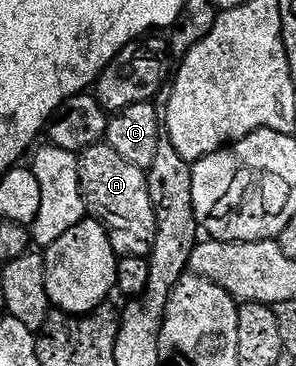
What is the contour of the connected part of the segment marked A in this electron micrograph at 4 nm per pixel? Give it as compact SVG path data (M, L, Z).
M105 143L89 146L77 156L79 187L87 214L109 230L110 242L119 257L149 258L156 243L156 211L146 182L147 170L132 167Z

